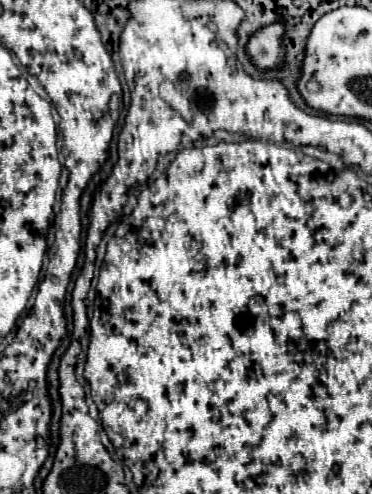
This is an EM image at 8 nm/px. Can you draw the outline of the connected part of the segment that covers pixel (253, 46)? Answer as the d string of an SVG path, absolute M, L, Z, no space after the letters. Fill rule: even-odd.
M283 20L263 26L255 34L251 34L245 50L255 68L265 72L265 70L277 70L283 66L283 62L285 62L283 36L285 36Z

